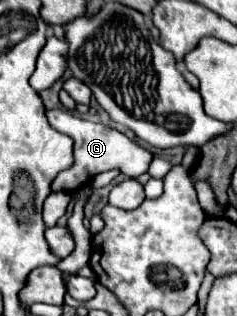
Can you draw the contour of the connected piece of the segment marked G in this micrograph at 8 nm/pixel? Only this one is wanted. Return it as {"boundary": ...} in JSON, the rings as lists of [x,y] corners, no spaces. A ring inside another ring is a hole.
{"boundary":[[[47,108],[45,114],[49,118],[49,124],[55,130],[59,130],[63,134],[69,134],[75,140],[75,162],[65,172],[57,174],[57,178],[53,180],[53,192],[79,190],[79,188],[87,186],[91,182],[91,178],[95,178],[97,174],[113,170],[113,168],[119,168],[129,178],[137,178],[137,176],[141,176],[149,170],[153,154],[149,150],[141,148],[139,144],[135,144],[133,140],[129,140],[125,134],[121,134],[121,132],[109,128],[109,126],[103,126],[103,124],[87,122],[79,116],[73,116],[67,110],[49,110]]]}

